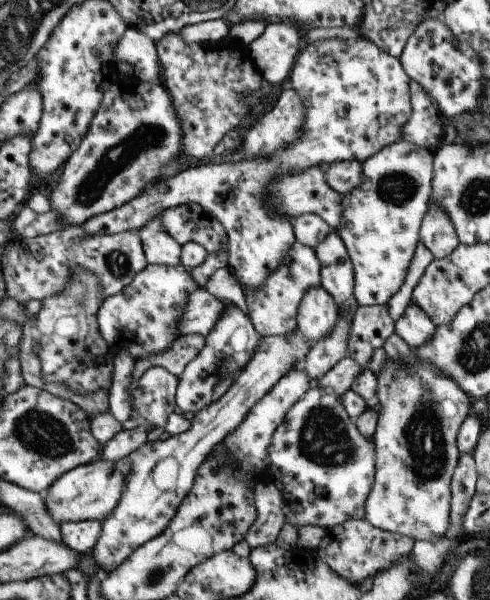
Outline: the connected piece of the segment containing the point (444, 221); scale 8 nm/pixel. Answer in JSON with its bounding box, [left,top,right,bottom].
[418,202,458,259]

